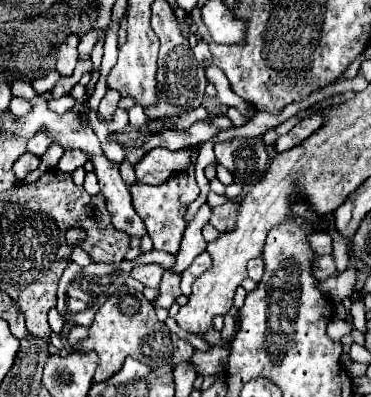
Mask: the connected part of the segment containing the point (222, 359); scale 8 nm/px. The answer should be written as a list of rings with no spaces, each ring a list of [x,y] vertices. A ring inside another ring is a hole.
[[[221,341],[219,345],[213,345],[211,351],[195,351],[191,361],[195,363],[197,373],[207,377],[207,375],[217,375],[225,371],[227,355],[229,355],[229,343]]]

